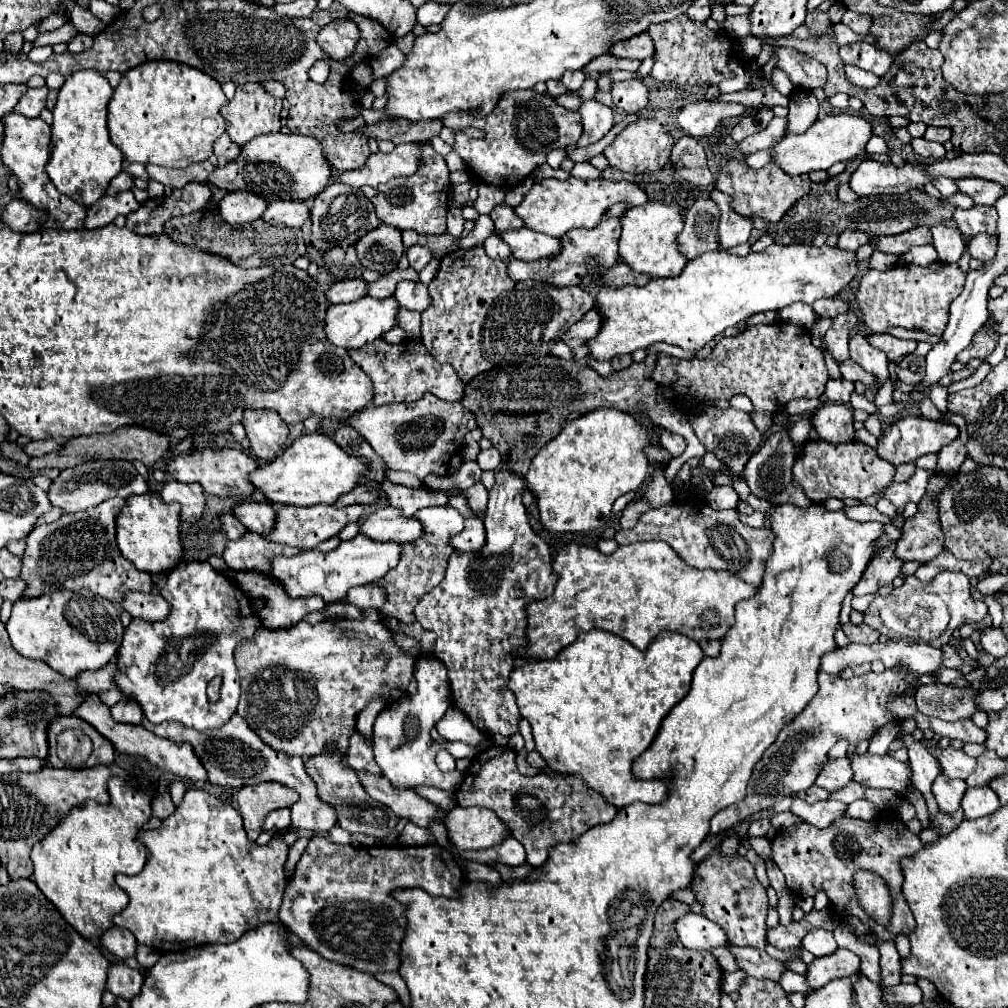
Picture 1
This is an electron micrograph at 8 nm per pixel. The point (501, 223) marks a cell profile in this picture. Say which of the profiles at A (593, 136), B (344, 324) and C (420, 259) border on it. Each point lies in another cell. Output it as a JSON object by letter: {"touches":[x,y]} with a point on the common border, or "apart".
{"A":"apart","B":"apart","C":"apart"}

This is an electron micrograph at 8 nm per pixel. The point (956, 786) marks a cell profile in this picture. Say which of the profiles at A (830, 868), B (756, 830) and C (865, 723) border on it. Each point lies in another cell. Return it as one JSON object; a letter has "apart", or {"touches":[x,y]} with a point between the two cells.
{"A":"apart","B":"apart","C":"apart"}

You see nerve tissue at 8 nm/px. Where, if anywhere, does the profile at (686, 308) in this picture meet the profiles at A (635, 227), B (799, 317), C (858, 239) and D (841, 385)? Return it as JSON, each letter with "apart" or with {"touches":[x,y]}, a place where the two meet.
{"A":{"touches":[671,276]},"B":{"touches":[794,303]},"C":{"touches":[845,248]},"D":"apart"}

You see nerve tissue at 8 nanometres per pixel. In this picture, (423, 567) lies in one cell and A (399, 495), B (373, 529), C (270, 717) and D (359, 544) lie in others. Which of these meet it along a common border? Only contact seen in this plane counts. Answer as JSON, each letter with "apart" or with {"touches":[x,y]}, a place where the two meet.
{"A":{"touches":[430,506]},"B":{"touches":[419,536]},"C":{"touches":[407,622]},"D":{"touches":[391,568]}}

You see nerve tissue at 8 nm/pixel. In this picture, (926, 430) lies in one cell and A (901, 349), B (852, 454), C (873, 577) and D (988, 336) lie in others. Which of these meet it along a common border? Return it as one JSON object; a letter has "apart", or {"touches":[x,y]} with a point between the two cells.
{"A":"apart","B":{"touches":[884,458]},"C":"apart","D":"apart"}

